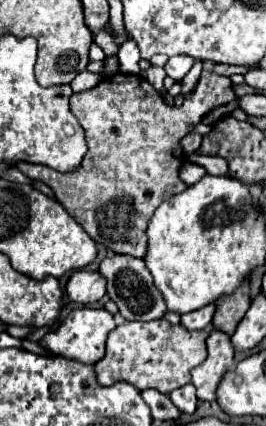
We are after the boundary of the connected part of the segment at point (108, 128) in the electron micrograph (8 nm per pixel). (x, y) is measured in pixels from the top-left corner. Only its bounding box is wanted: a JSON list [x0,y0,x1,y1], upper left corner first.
[16,71,234,257]

